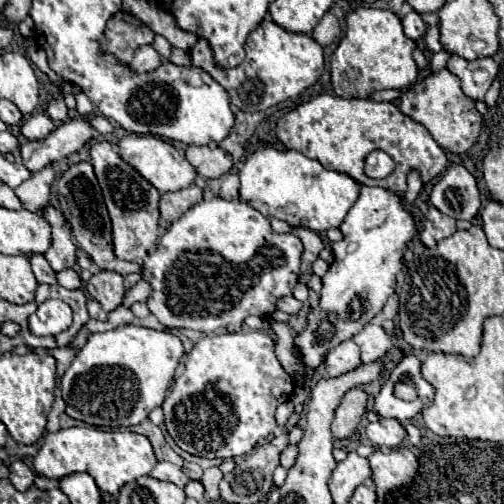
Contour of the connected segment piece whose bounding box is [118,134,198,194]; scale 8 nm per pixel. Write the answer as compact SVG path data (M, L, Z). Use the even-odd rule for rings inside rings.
M128 134L126 138L120 140L118 144L118 152L120 156L132 164L132 168L136 168L160 194L162 192L176 192L182 188L188 188L194 178L198 176L196 168L184 158L184 154L180 154L170 142L156 138L156 136L138 136L138 134Z

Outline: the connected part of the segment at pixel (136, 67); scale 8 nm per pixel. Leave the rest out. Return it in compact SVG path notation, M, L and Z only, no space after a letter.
M146 44L146 46L140 46L134 54L134 60L130 62L130 68L134 72L150 72L150 70L156 70L160 66L162 58L160 54L154 50L152 44Z

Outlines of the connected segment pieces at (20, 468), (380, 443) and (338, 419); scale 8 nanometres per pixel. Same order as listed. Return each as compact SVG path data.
M14 460L10 464L10 482L16 490L28 490L34 484L34 478L36 474L22 460Z
M380 418L366 426L366 436L378 448L398 448L406 438L406 430L394 418L390 418L390 420Z
M352 388L344 394L340 406L336 408L336 416L332 422L334 438L342 440L356 432L362 416L366 412L366 392L362 388Z

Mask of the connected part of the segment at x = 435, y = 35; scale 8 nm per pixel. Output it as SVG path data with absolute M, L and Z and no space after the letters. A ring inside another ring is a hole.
M430 24L426 30L426 44L432 52L440 52L442 44L440 44L440 28L438 24Z

